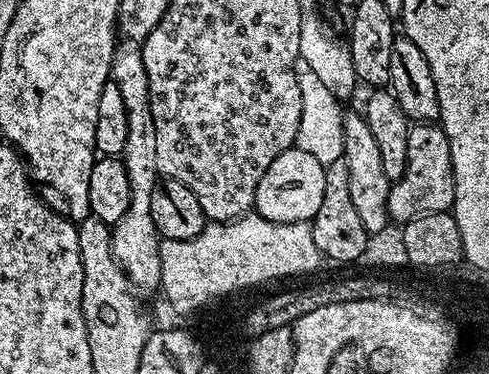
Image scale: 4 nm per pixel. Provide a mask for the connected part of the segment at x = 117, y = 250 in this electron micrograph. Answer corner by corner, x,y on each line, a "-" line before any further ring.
120,43
112,57
111,84
118,87
122,103
126,106
126,147
122,160
130,179
130,207
118,223
111,226
112,254
120,269
128,277
128,284
137,294
157,292
162,279
162,240
150,215
150,195
158,180
158,134
154,132
154,111
150,111
150,78
146,75
146,63
142,61
140,45

